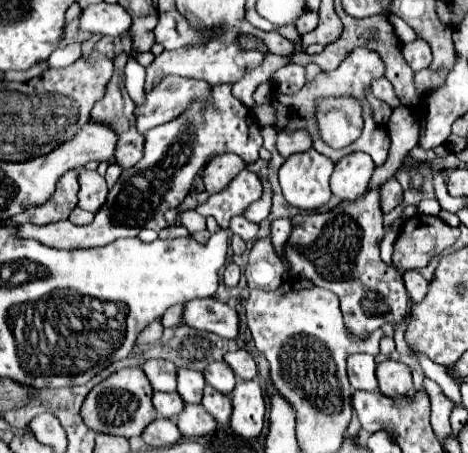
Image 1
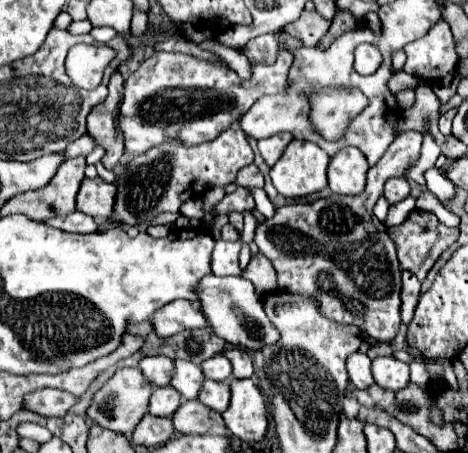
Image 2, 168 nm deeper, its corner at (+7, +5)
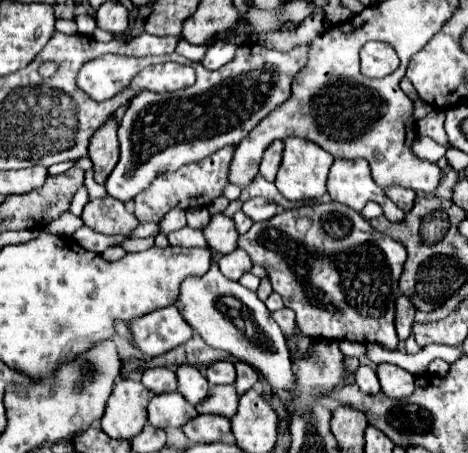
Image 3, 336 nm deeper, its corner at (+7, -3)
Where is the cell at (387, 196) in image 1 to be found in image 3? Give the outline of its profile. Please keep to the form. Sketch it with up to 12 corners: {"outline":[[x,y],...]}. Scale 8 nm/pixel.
{"outline":[[388,188],[388,196],[404,212],[412,210],[416,192]]}

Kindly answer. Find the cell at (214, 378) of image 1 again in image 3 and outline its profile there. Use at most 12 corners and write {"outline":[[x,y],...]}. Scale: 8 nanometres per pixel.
{"outline":[[228,360],[210,364],[210,384],[234,384],[234,364]]}

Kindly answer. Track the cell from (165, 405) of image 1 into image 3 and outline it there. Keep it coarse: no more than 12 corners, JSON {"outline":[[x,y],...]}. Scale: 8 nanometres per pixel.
{"outline":[[176,390],[148,404],[156,428],[182,428],[196,408]]}

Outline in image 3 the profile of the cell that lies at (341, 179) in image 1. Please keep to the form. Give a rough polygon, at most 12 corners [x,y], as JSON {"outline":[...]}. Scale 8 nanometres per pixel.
{"outline":[[334,160],[328,194],[360,212],[374,200],[391,222],[405,216],[372,180],[366,160]]}

